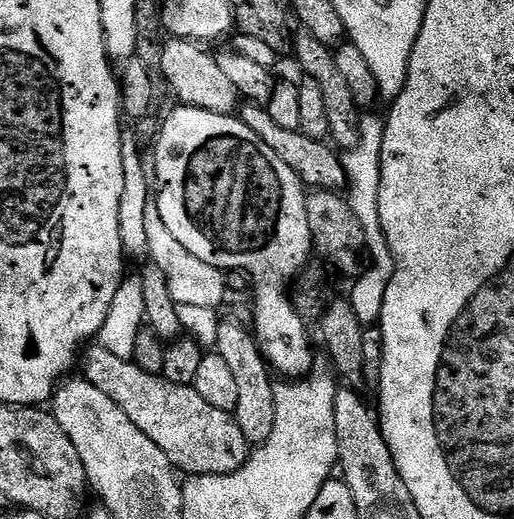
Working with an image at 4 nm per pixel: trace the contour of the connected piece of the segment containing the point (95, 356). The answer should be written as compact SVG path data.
M98 344L91 345L86 347L81 358L82 377L93 384L93 388L105 392L105 396L137 424L137 428L165 452L176 471L183 473L184 470L187 476L232 474L247 462L249 444L228 411L205 404L194 386L174 386L158 374L137 368L134 360L113 356L113 352Z

